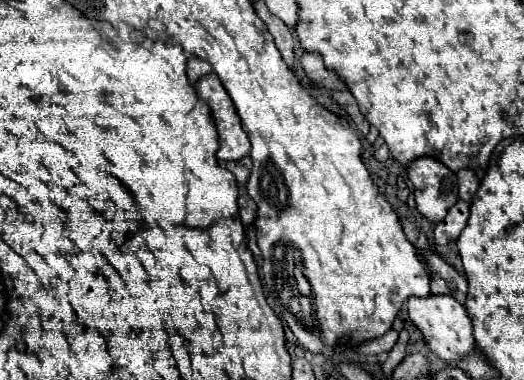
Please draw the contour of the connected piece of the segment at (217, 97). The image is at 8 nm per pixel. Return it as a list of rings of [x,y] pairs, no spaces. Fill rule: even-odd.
[[[215,72],[203,76],[195,90],[199,92],[199,98],[205,100],[211,108],[217,132],[219,132],[219,152],[217,158],[221,162],[229,160],[241,160],[249,154],[249,136],[241,126],[241,120],[237,116],[237,110],[233,106],[233,100],[229,98],[227,90],[223,88],[219,76]]]

